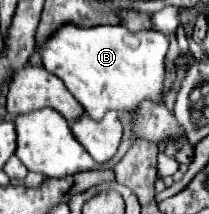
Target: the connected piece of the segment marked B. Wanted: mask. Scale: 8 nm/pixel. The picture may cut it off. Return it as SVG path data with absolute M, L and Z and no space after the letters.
M95 25L95 27L61 27L43 45L43 65L57 75L71 91L91 119L103 119L107 111L135 113L143 101L163 101L165 81L165 53L167 35L157 31L131 33L123 25Z

